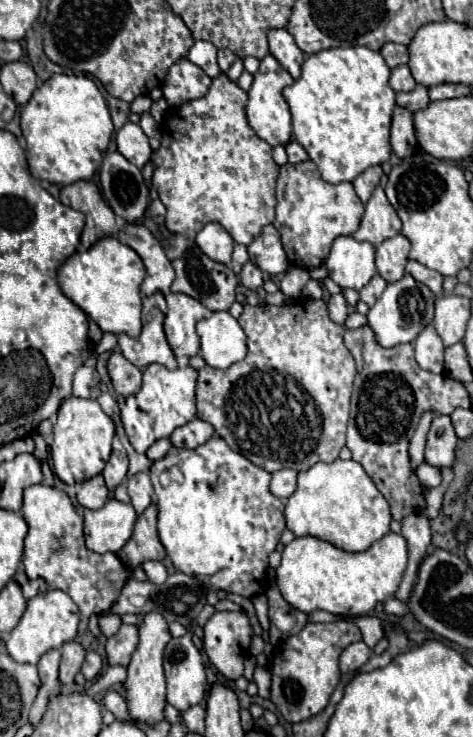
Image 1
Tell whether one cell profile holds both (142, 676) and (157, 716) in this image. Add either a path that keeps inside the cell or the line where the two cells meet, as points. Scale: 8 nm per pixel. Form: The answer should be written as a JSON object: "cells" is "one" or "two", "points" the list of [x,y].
{"cells":"one","points":[[149,713]]}

